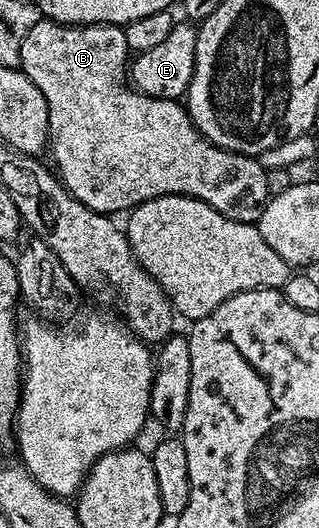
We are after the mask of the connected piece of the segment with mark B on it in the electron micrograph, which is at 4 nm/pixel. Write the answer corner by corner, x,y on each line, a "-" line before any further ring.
40,18
25,34
25,42
21,42
21,58
19,59
19,68
41,90
41,94
47,103
47,113
49,114
49,130
47,138
49,141
49,152
51,148
50,163
57,169
57,179
68,194
77,202
89,206
89,210
102,212
104,214
116,214
115,212
126,213
128,210
143,204
146,200
152,200
158,196
193,196
196,200
204,200
213,210
225,214
225,218
245,222
246,224
255,224
261,218
263,205
269,199
267,192
268,169
264,168
254,156
243,156
240,152
230,152
224,148
217,147
216,144
208,142
194,122
191,121
191,115
187,113
186,107
179,100
158,100
152,96
147,96
144,92
135,91
129,83
129,49
127,39
123,33
123,28
117,24
58,24
55,20

